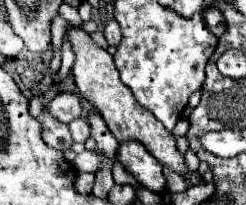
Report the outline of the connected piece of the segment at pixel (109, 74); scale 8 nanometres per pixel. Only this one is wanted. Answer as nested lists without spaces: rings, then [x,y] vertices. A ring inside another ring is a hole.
[[[70,28],[68,30],[68,38],[72,42],[72,50],[76,54],[76,62],[72,66],[72,74],[74,74],[74,82],[78,86],[78,90],[82,92],[82,96],[86,96],[90,100],[90,104],[102,114],[102,118],[106,120],[110,132],[114,134],[114,138],[118,142],[128,142],[128,140],[136,140],[140,144],[144,144],[150,154],[154,158],[158,158],[164,166],[168,166],[170,170],[174,170],[176,174],[180,174],[182,178],[190,180],[192,186],[202,184],[204,178],[200,176],[200,172],[190,172],[186,162],[184,162],[184,154],[178,152],[176,148],[176,138],[172,132],[166,132],[166,128],[162,128],[162,124],[158,124],[158,120],[154,120],[154,116],[150,116],[150,112],[146,112],[146,108],[142,108],[134,96],[130,96],[130,88],[126,88],[126,84],[122,84],[114,58],[100,48],[90,34],[78,30],[78,28]]]

